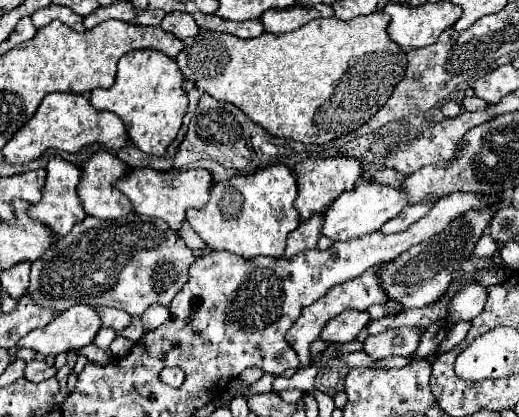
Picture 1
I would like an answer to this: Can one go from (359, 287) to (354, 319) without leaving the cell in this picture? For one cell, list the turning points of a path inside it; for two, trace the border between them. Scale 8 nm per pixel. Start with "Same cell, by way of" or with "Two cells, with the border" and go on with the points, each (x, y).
Two cells, with the border (320, 339), (320, 334), (323, 332), (324, 326), (330, 320), (333, 320), (336, 316), (342, 314), (342, 312), (345, 312), (349, 309), (367, 311)

